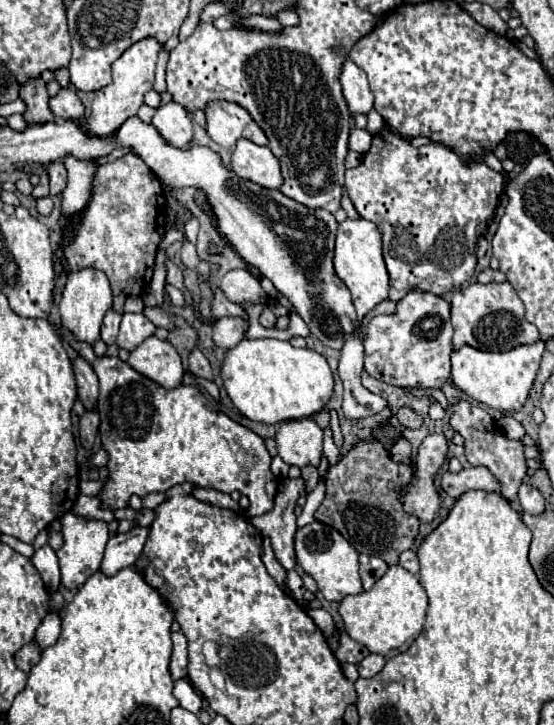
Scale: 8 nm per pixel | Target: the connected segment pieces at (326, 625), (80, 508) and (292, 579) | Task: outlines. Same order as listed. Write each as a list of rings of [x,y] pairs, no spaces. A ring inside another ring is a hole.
[[[310,609],[309,616],[314,623],[321,629],[325,637],[330,637],[334,633],[335,625],[332,616],[324,609]]]
[[[81,495],[73,507],[73,513],[83,517],[83,519],[89,519],[89,521],[105,521],[105,523],[111,523],[115,521],[115,515],[107,509],[101,509],[99,505],[99,499],[97,497],[85,497]]]
[[[289,571],[287,573],[287,585],[289,585],[289,589],[291,589],[291,593],[293,593],[293,599],[303,599],[303,595],[305,595],[305,585],[303,585],[303,581],[301,581],[301,577],[299,577],[299,573],[297,571]]]

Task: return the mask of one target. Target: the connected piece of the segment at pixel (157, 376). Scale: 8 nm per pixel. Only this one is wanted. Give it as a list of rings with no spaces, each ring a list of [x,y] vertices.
[[[155,335],[133,349],[127,363],[165,389],[173,389],[183,381],[183,363],[179,353],[169,341],[161,341]]]

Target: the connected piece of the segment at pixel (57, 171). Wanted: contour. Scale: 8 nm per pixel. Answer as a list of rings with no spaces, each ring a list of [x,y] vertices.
[[[57,161],[57,163],[51,163],[47,167],[47,171],[49,171],[49,179],[51,179],[51,195],[59,195],[67,185],[67,169],[61,161]]]

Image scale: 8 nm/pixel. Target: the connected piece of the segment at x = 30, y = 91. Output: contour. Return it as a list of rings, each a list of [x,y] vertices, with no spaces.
[[[43,79],[27,81],[19,91],[19,99],[27,105],[27,111],[23,113],[27,125],[43,125],[55,121],[55,115],[49,109],[49,93]]]

